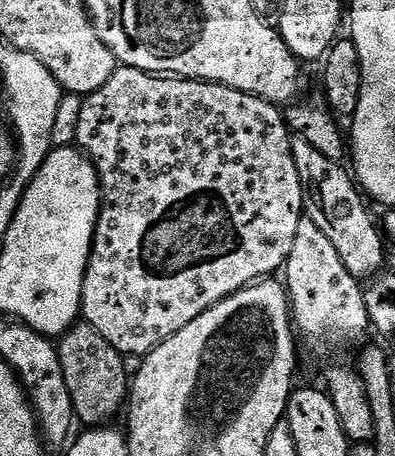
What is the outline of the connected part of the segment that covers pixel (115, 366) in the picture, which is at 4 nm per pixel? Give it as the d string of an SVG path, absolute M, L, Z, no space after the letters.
M84 322L74 324L64 336L60 337L57 344L57 353L59 354L59 362L63 366L63 378L67 381L67 394L71 394L74 417L80 423L82 420L86 429L104 428L112 425L116 421L113 419L120 412L122 415L129 399L131 372L125 369L126 357L117 352L115 346L111 346L111 342L107 342L107 338L103 338L103 334L99 334L99 330L95 330Z

